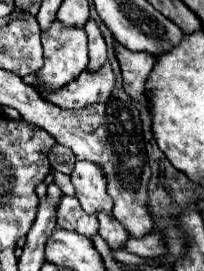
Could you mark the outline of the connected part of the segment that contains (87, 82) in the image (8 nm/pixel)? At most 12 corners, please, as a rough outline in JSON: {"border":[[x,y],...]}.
{"border":[[107,62],[99,72],[41,92],[59,108],[85,108],[109,100],[115,76]]}

